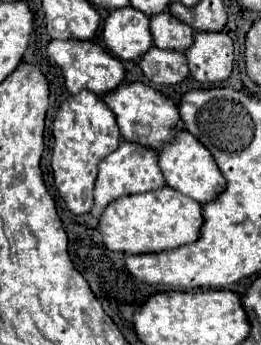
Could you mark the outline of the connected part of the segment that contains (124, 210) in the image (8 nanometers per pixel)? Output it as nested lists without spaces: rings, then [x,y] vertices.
[[[162,186],[152,192],[120,196],[120,200],[112,200],[98,218],[98,230],[102,234],[104,246],[108,250],[118,250],[126,254],[160,252],[190,244],[198,238],[200,226],[202,206],[182,192],[172,190],[170,186]]]

